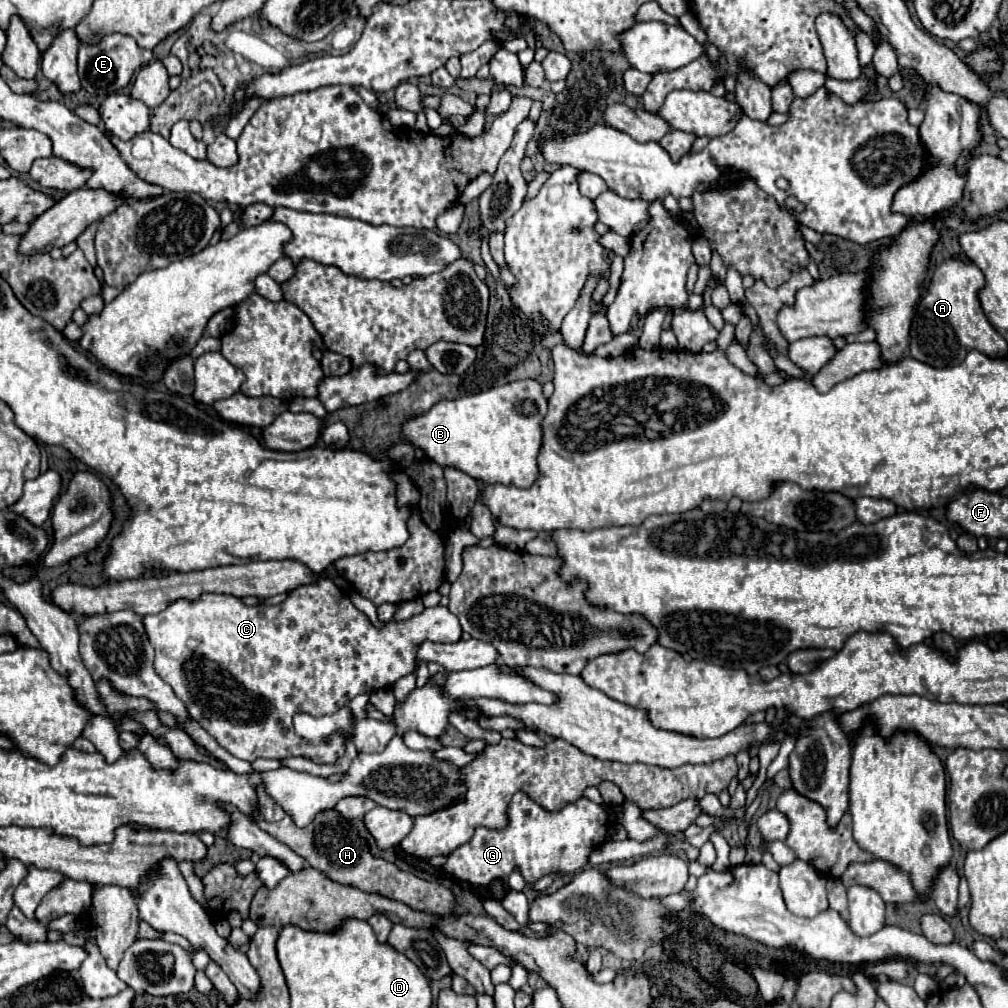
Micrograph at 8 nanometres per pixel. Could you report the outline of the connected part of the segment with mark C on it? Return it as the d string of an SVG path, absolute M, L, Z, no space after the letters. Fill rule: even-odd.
M326 577L296 587L278 605L248 607L228 595L202 595L196 603L182 599L156 615L146 615L144 625L156 649L154 663L158 675L184 699L190 715L228 753L244 761L306 757L320 765L336 763L344 755L346 737L342 731L334 731L326 741L314 745L296 735L292 723L296 713L308 713L312 717L332 715L360 693L392 689L400 677L414 673L416 653L424 641L456 643L462 635L456 615L442 605L424 609L406 621L384 623L378 629L352 605L350 597Z

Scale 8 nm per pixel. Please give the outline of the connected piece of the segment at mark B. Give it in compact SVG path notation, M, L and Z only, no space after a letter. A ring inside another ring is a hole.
M520 379L480 395L440 401L426 415L408 421L404 433L412 445L424 449L440 467L456 467L488 485L500 483L528 489L540 477L538 453L542 447L544 413L548 413L548 399L542 393L542 383ZM524 401L532 401L538 411L524 411Z

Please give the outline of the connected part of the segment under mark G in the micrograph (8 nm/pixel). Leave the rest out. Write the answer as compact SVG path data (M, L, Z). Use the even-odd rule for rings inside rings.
M516 793L510 801L510 807L508 807L508 815L510 815L510 825L496 831L496 829L488 829L488 827L478 827L474 837L458 847L454 853L448 855L448 861L444 865L444 869L462 879L462 881L470 881L472 885L488 885L492 879L502 879L502 877L508 877L514 869L518 869L522 873L522 877L526 879L526 883L534 883L538 881L542 875L550 873L550 871L556 871L556 873L574 873L578 869L582 869L588 861L588 855L600 847L604 843L604 835L608 831L608 813L604 811L604 807L596 805L594 801L582 797L570 805L566 805L562 811L558 813L548 813L544 811L538 803L534 803L532 799L528 799L528 795L524 793Z

